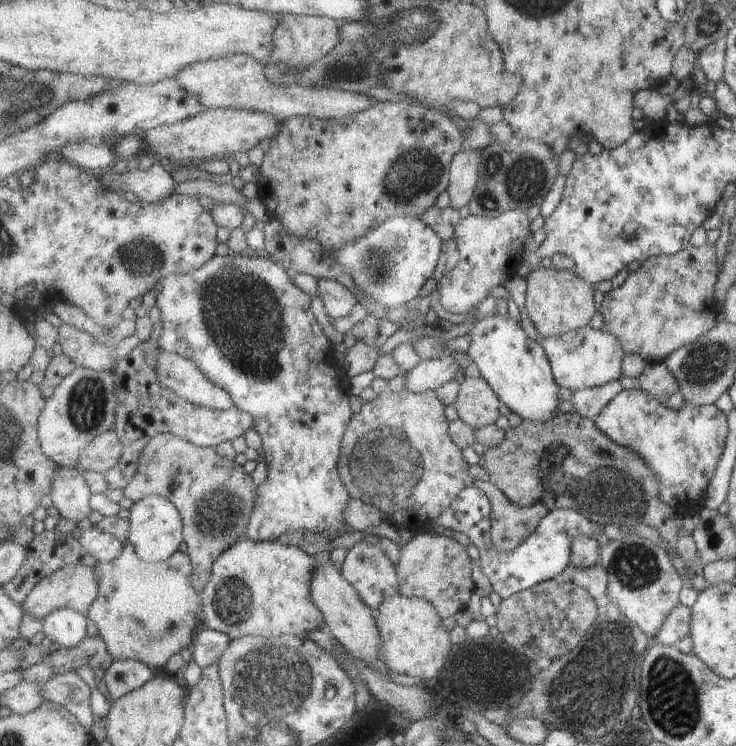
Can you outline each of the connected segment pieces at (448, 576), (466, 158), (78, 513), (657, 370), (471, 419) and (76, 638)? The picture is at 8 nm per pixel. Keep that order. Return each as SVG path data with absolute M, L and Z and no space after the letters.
M430 532L415 534L413 539L402 546L401 563L398 565L401 577L401 594L420 597L436 605L442 618L454 616L460 610L468 608L476 590L472 578L474 561L470 558L466 545L453 536Z
M466 149L457 154L448 190L454 208L464 208L471 203L479 183L480 165L481 154L478 151Z
M61 468L54 484L52 498L60 514L76 524L87 524L94 512L91 505L94 492L82 468Z
M648 362L639 379L641 389L658 400L680 392L680 385L664 362Z
M483 377L471 378L461 384L455 408L460 418L475 429L495 425L500 420L501 397Z
M58 609L44 620L45 634L69 649L80 646L88 636L88 617L74 609Z

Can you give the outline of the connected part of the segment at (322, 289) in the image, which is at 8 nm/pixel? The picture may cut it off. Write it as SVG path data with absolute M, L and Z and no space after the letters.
M332 279L318 280L319 296L324 302L327 314L332 319L345 319L355 316L359 300L342 284Z

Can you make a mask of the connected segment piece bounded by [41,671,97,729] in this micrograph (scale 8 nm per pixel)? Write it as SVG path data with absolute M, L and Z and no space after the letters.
M77 671L56 675L41 686L45 700L70 709L89 729L97 722L92 710L92 688Z

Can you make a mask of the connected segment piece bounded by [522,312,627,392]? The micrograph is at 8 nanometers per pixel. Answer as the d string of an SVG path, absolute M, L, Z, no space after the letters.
M526 312L523 313L522 323L526 332L546 349L558 384L562 387L570 388L574 392L587 388L600 388L624 376L627 353L619 336L588 326L565 335L545 337Z

